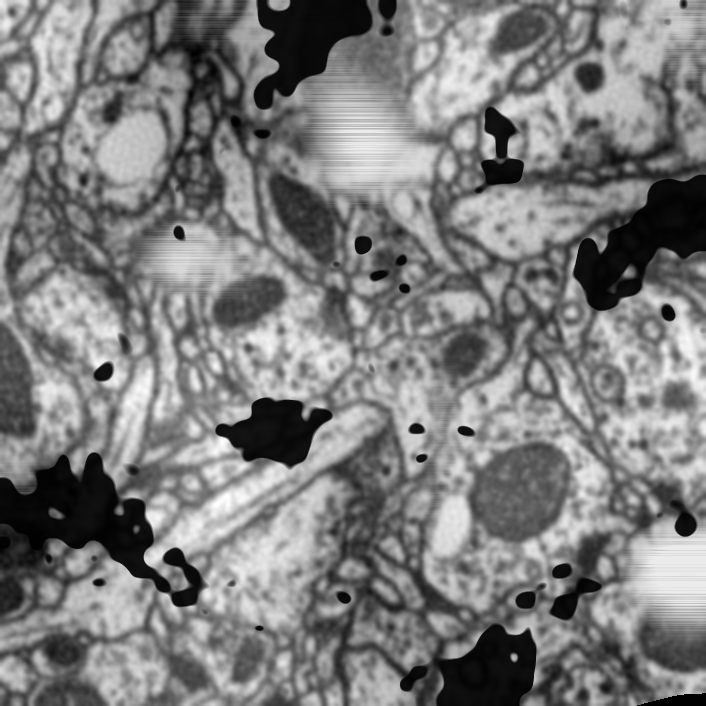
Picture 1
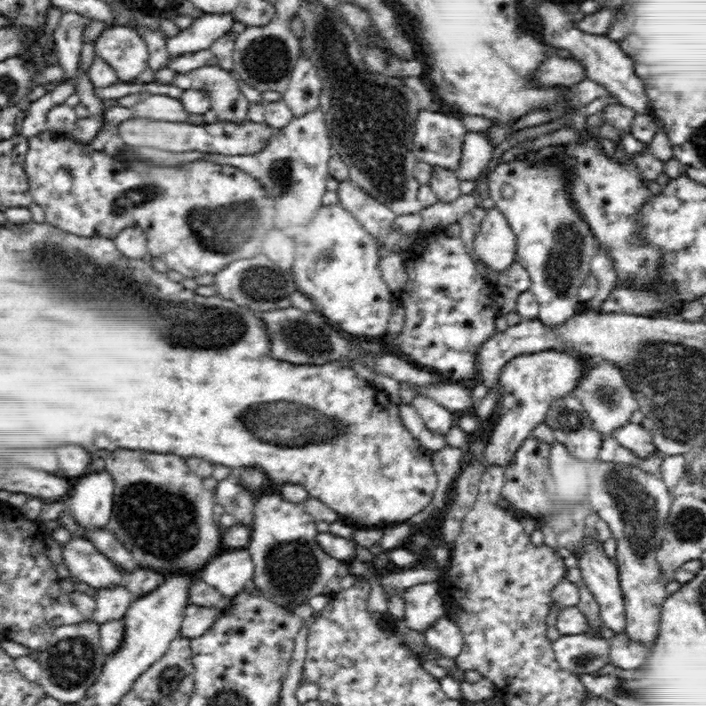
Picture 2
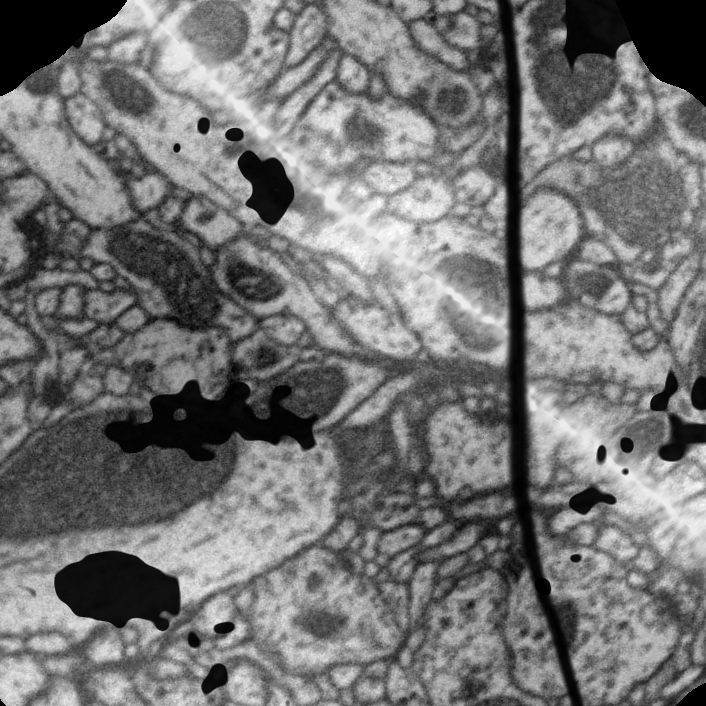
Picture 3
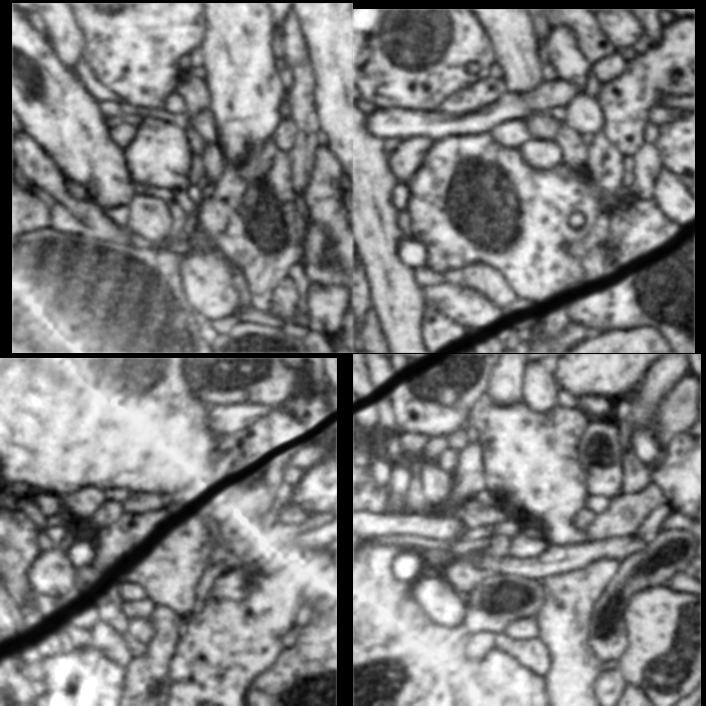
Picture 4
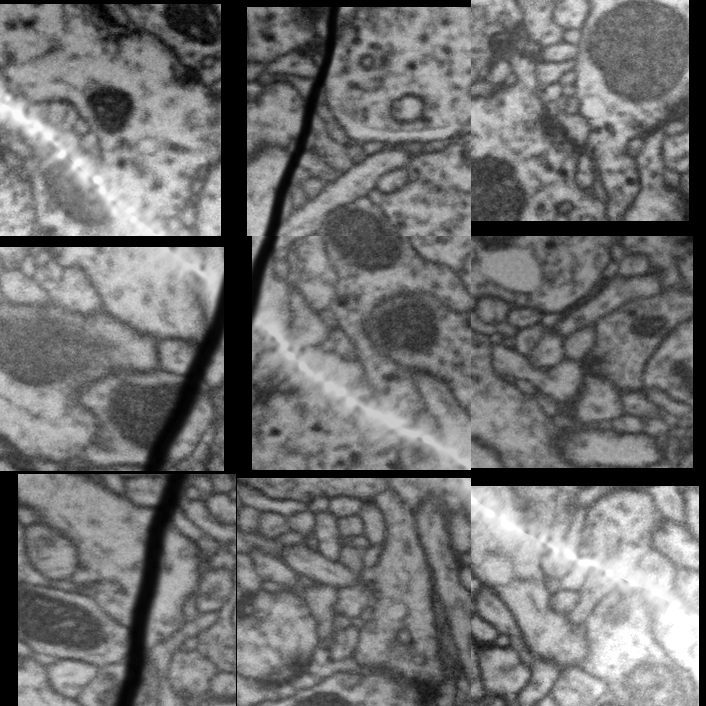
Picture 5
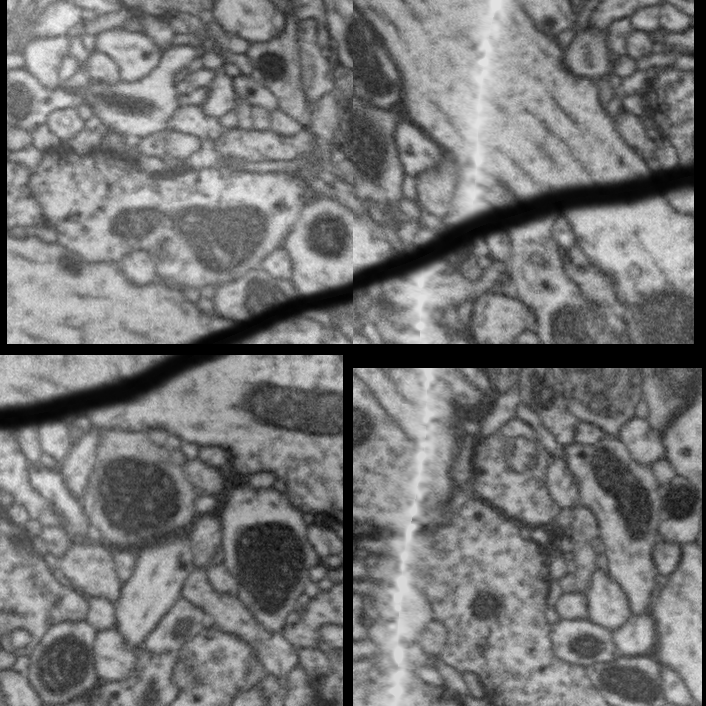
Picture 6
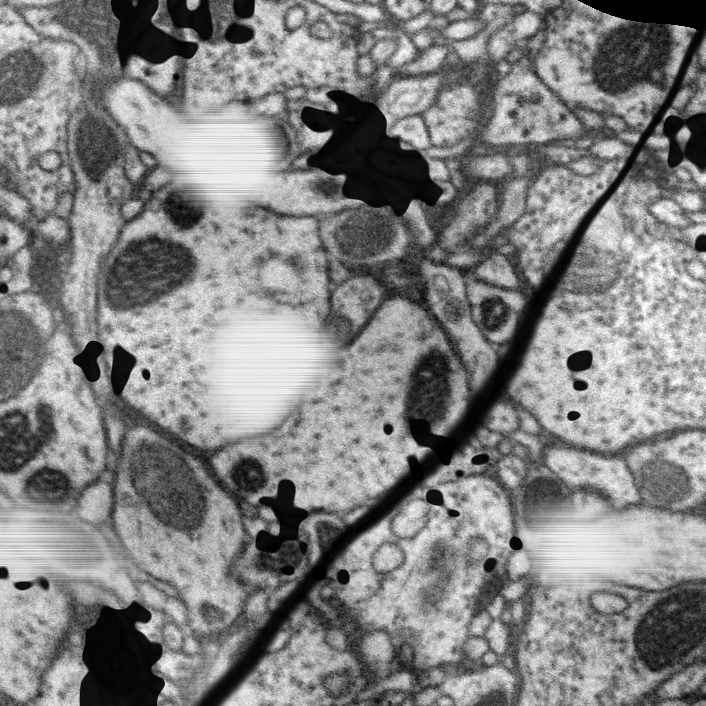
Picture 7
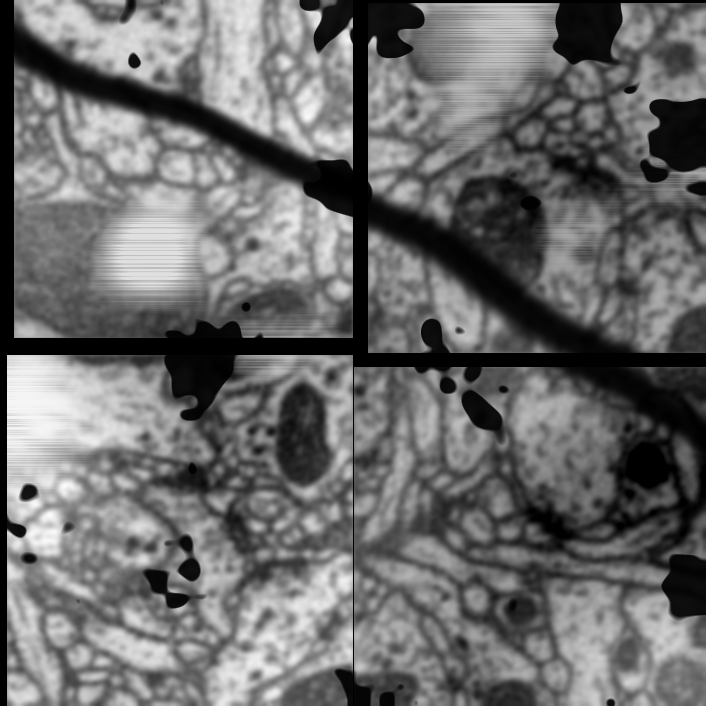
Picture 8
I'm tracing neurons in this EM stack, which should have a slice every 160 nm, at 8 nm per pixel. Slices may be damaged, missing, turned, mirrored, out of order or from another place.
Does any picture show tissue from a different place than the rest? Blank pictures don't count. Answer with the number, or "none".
7

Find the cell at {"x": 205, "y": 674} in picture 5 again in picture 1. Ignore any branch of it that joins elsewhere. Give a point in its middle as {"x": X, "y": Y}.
{"x": 40, "y": 226}

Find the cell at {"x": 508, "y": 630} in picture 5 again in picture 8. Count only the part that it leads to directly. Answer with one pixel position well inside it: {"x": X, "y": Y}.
{"x": 481, "y": 528}

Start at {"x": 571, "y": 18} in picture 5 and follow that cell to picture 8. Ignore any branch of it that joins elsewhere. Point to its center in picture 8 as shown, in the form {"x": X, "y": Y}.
{"x": 633, "y": 25}

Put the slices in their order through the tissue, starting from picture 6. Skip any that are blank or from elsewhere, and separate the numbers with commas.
6, 2, 3, 4, 8, 1, 5

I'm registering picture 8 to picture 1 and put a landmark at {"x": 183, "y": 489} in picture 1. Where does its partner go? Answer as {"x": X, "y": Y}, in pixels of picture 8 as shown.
{"x": 476, "y": 534}

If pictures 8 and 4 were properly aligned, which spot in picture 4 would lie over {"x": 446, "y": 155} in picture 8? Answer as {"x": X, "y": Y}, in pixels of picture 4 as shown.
{"x": 434, "y": 136}

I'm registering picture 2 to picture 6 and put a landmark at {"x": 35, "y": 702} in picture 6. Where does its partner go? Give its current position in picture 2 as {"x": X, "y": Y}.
{"x": 49, "y": 693}

